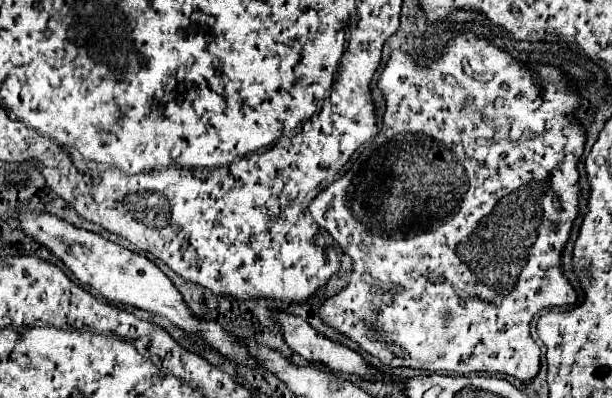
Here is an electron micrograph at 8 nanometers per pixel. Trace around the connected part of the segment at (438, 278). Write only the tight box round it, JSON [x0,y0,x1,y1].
[309,33,585,381]

